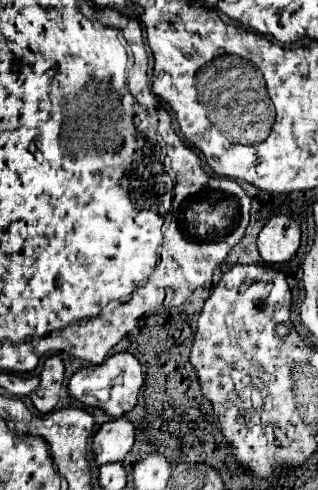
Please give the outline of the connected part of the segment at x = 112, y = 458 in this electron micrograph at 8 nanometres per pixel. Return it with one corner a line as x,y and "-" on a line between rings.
126,416
100,426
94,436
92,450
98,464
122,462
134,444
134,424

